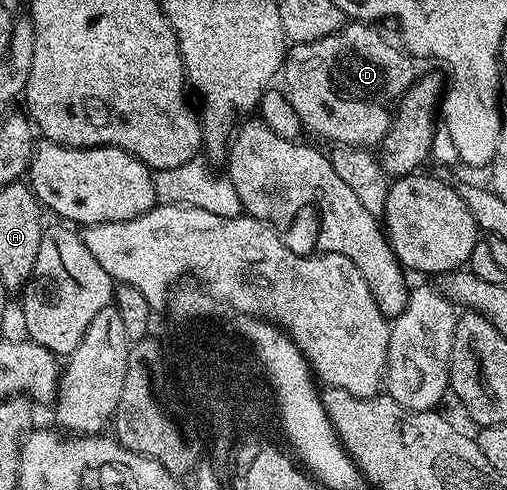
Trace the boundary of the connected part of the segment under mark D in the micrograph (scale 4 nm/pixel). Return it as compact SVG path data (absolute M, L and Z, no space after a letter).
M348 21L342 30L330 33L318 41L293 43L287 48L287 62L300 63L300 83L286 87L286 94L294 105L294 113L298 113L301 128L307 134L309 131L314 138L325 139L331 145L341 147L372 149L375 143L376 146L383 144L386 133L392 129L394 104L414 78L413 60L407 50L401 49L395 42L392 44L372 27L375 26L364 21Z

